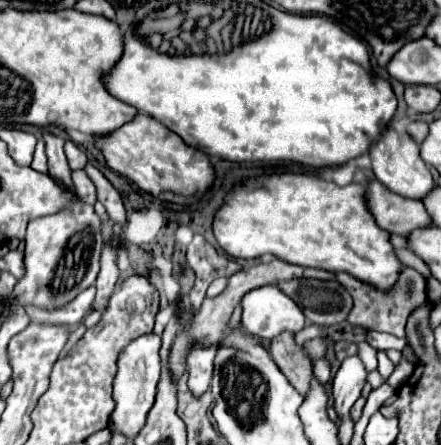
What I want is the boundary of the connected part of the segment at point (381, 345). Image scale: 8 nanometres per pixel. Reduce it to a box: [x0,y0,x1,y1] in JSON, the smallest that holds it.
[366,332,406,352]

